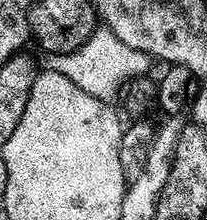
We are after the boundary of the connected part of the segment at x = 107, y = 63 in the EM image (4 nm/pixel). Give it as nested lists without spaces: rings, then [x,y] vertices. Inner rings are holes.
[[[99,27],[94,31],[92,38],[80,48],[80,50],[68,54],[43,55],[43,69],[49,72],[64,74],[69,81],[76,83],[85,93],[103,100],[106,103],[113,103],[121,93],[123,85],[136,75],[145,75],[150,69],[150,57],[143,51],[133,50],[112,34],[110,28]]]

